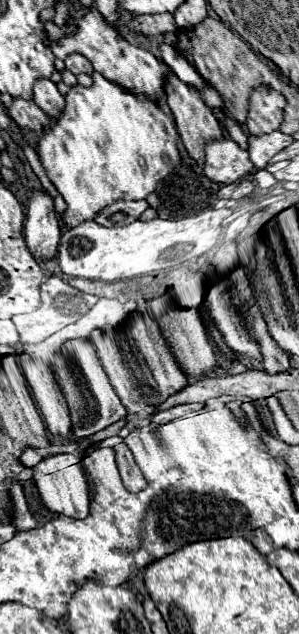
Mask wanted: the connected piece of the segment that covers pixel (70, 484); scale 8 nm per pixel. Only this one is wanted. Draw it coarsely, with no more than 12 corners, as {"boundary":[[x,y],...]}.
{"boundary":[[76,454],[44,458],[34,470],[50,512],[88,516],[90,494]]}

